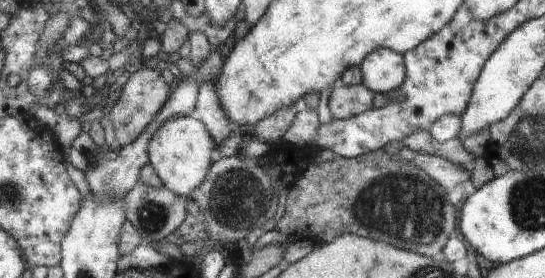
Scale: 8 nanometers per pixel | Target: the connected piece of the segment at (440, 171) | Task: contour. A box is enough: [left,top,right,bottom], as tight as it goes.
[399,148,470,192]

